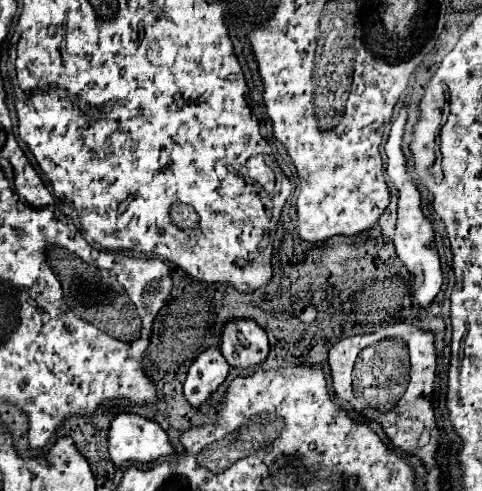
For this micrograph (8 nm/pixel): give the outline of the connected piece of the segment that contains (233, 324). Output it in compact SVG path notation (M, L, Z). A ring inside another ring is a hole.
M230 319L222 329L222 355L232 367L252 367L266 359L268 337L252 319Z

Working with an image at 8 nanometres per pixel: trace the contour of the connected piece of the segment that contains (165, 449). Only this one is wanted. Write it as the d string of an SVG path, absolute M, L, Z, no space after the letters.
M118 413L108 431L108 453L114 465L152 463L160 455L170 455L172 445L162 427L148 417Z

